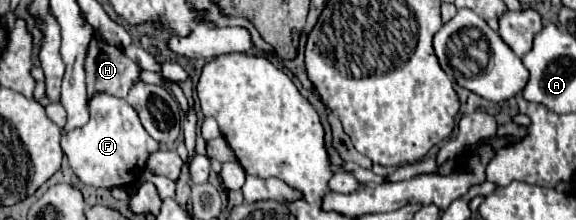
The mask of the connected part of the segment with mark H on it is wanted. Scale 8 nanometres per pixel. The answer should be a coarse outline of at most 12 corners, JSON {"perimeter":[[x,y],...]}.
{"perimeter":[[93,37],[87,97],[127,97],[141,67]]}

